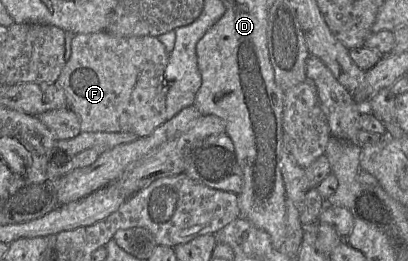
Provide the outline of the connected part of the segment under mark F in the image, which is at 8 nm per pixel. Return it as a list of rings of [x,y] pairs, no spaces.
[[[102,31],[89,34],[76,34],[71,40],[71,56],[66,61],[57,81],[55,82],[64,92],[68,108],[78,115],[82,132],[130,132],[138,137],[150,135],[166,120],[166,96],[168,82],[165,79],[165,69],[168,64],[169,53],[164,44],[155,36],[119,37]]]

